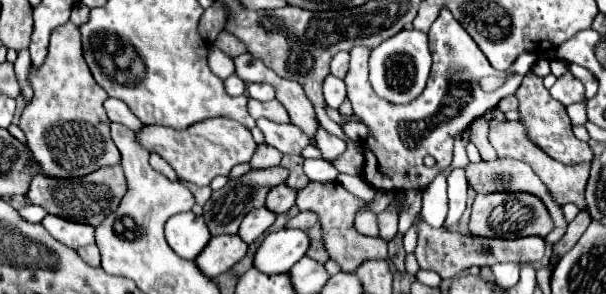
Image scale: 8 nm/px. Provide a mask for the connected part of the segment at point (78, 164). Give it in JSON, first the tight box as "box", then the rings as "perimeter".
{"box":[19,22,121,178],"perimeter":[[[67,22],[53,30],[45,62],[39,68],[35,66],[29,68],[29,84],[35,90],[35,96],[25,106],[19,126],[23,128],[27,136],[27,146],[31,146],[31,154],[41,164],[43,174],[55,178],[73,178],[73,176],[85,176],[103,166],[119,164],[121,156],[109,136],[109,118],[103,108],[103,102],[107,100],[107,92],[99,88],[93,74],[89,72],[89,66],[83,60],[79,28],[73,22]]]}

